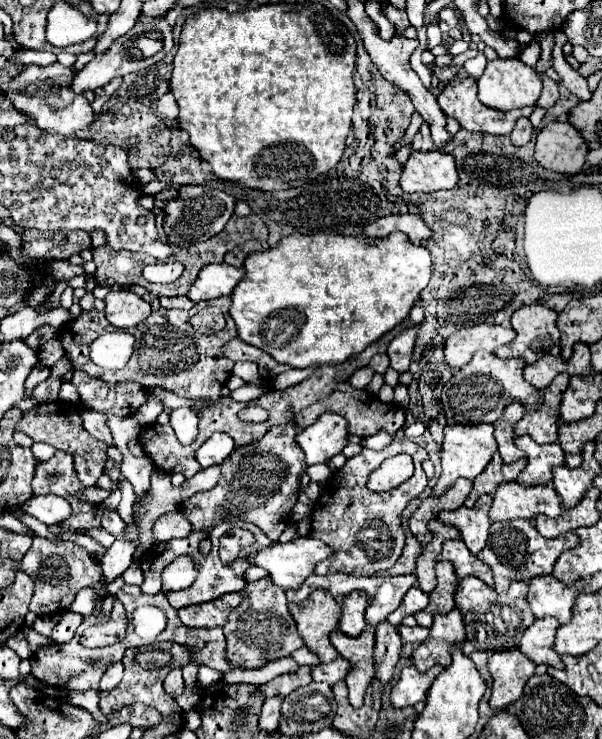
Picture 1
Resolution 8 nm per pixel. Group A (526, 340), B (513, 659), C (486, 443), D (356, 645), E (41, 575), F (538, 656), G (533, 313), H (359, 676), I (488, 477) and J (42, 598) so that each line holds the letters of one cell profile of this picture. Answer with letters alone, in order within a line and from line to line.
A G
B
C
D H
E J
F
I

